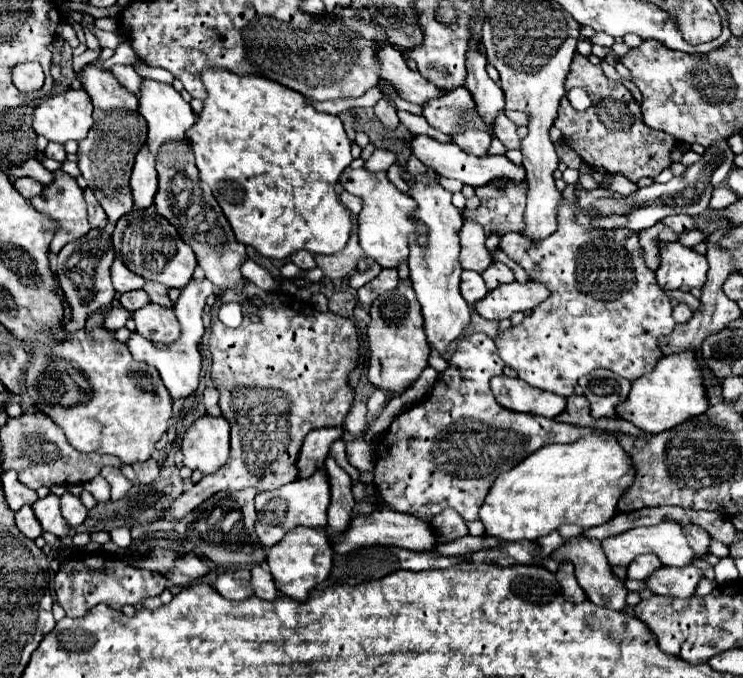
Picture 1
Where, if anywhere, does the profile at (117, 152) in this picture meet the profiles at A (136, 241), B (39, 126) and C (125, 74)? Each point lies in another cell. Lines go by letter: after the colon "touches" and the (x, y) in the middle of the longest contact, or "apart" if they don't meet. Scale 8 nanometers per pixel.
A: touches (125, 215)
B: touches (91, 112)
C: touches (121, 85)

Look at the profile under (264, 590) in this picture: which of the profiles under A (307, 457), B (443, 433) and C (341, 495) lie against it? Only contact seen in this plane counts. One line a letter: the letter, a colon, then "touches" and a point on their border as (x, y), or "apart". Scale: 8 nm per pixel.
A: apart
B: apart
C: apart

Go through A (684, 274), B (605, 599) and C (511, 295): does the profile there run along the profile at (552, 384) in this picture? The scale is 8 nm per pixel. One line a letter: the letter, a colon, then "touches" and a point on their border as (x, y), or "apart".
A: touches (657, 281)
B: apart
C: touches (546, 289)

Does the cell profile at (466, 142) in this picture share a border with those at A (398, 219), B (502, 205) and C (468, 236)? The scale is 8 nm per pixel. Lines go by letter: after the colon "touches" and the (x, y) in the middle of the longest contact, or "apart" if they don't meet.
A: apart
B: apart
C: apart

